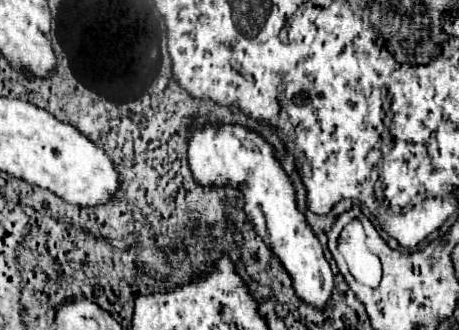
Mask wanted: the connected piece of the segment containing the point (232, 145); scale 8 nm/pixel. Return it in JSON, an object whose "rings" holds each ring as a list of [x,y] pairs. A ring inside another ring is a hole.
{"rings":[[[210,121],[206,123],[194,123],[188,127],[190,129],[190,137],[188,137],[188,161],[190,161],[190,169],[194,173],[194,179],[200,185],[238,185],[244,195],[246,195],[246,213],[250,217],[250,221],[256,227],[256,233],[264,239],[266,245],[272,247],[274,255],[282,261],[282,265],[286,267],[288,275],[292,277],[292,285],[296,289],[296,295],[316,307],[316,309],[324,309],[326,303],[332,297],[332,289],[334,289],[334,281],[332,281],[332,269],[322,253],[322,245],[318,241],[318,237],[314,235],[312,227],[308,225],[304,213],[298,211],[296,207],[296,189],[294,183],[290,179],[290,175],[284,171],[284,167],[280,165],[280,159],[276,157],[276,149],[256,131],[250,131],[244,125],[212,125]]]}

